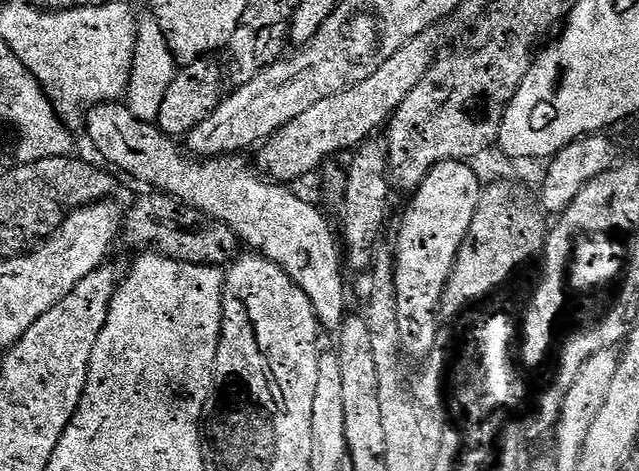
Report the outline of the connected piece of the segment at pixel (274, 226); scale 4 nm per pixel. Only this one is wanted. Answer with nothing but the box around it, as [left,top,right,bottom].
[84,100,347,330]

